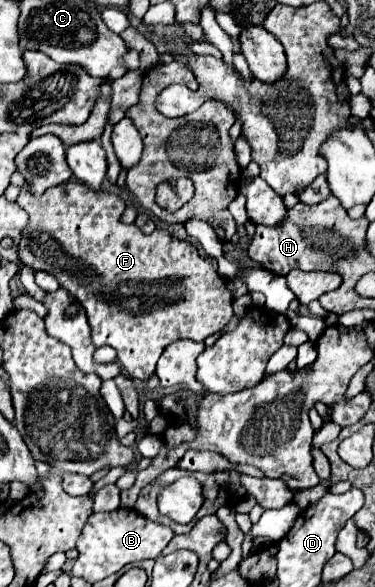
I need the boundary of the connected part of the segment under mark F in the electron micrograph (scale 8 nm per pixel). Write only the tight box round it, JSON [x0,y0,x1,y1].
[17,181,233,381]

